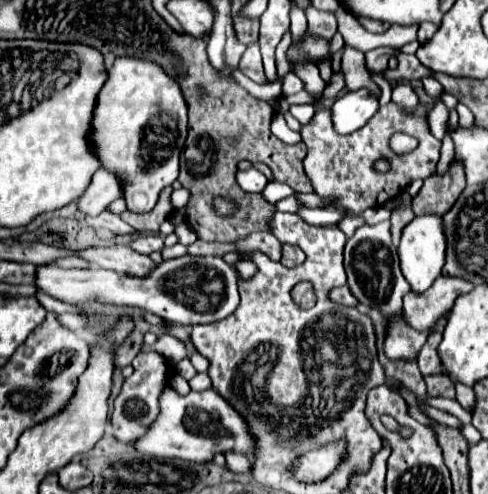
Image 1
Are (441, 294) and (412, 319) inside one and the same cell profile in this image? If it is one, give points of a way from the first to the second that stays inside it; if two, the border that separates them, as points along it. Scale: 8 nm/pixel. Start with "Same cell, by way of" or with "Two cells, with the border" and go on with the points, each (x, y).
Same cell, by way of (431, 310)

